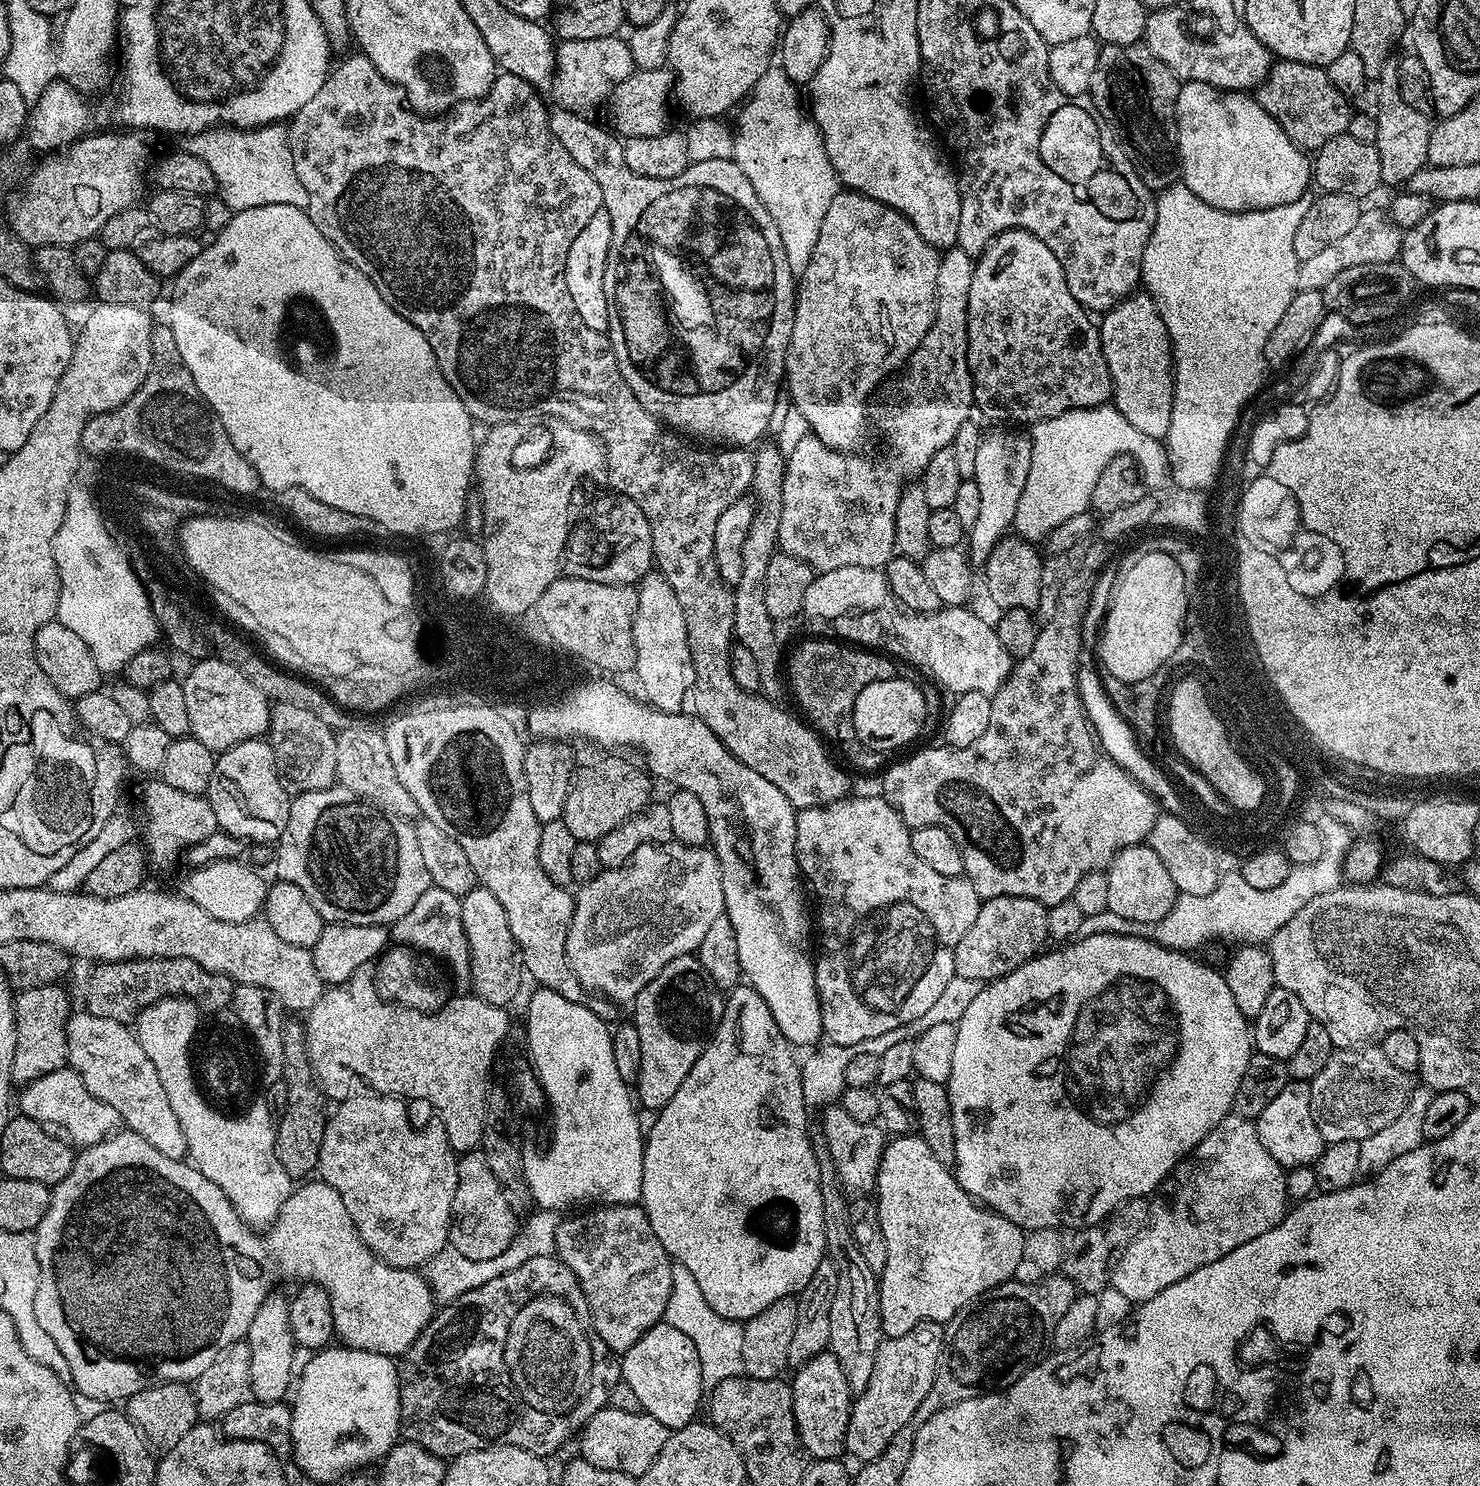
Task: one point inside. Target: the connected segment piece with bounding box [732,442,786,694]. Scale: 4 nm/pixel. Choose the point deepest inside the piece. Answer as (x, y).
(754, 630)

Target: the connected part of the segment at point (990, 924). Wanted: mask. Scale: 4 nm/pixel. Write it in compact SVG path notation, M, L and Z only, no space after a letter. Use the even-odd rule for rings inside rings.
M999 896L983 901L978 918L970 922L970 930L962 934L962 942L958 942L954 950L956 975L991 982L1025 964L1045 947L1043 944L1048 940L1047 913L1045 905L1030 898Z

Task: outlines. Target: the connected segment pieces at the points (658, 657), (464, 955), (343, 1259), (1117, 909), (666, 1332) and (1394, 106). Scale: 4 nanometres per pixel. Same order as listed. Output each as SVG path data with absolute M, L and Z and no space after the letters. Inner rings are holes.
M653 570L640 581L636 588L638 594L638 610L634 614L634 630L632 641L636 658L634 673L640 688L644 691L643 699L659 712L678 712L685 707L694 682L694 662L690 658L688 639L686 638L686 618L682 618L682 608L678 606L678 598L674 598L674 590L670 590L670 582Z
M430 887L414 907L391 925L390 936L397 945L415 950L425 956L441 960L452 971L458 983L467 985L470 980L470 946L466 942L466 930L462 926L461 897L450 890Z
M117 1130L108 1136L102 1142L91 1144L88 1148L83 1149L77 1155L74 1166L70 1170L70 1174L66 1174L66 1178L62 1178L62 1182L51 1185L52 1197L48 1203L46 1214L42 1218L42 1222L37 1226L34 1233L36 1242L36 1253L38 1254L38 1266L40 1267L40 1281L38 1282L38 1294L34 1294L34 1314L38 1317L38 1322L46 1329L46 1334L50 1334L50 1338L54 1338L55 1344L58 1345L58 1350L62 1350L63 1356L66 1358L66 1366L68 1367L68 1376L70 1377L70 1384L75 1391L88 1395L90 1398L98 1398L105 1402L111 1400L120 1400L120 1402L127 1401L128 1397L138 1394L138 1390L147 1388L149 1384L157 1382L194 1382L202 1374L202 1370L207 1370L210 1362L214 1362L217 1356L225 1346L230 1346L230 1342L238 1342L245 1339L250 1330L250 1322L254 1322L254 1314L258 1314L258 1310L264 1305L265 1298L273 1291L272 1279L276 1275L293 1276L296 1282L307 1282L310 1284L320 1284L326 1290L326 1294L330 1298L330 1310L334 1314L334 1333L338 1337L339 1343L346 1348L357 1348L360 1351L372 1351L374 1354L391 1356L399 1358L412 1347L412 1343L420 1337L421 1330L431 1322L434 1313L437 1311L438 1304L432 1294L432 1287L425 1282L423 1275L419 1271L411 1268L395 1268L390 1266L384 1260L379 1260L369 1248L364 1245L360 1235L356 1233L356 1223L350 1218L350 1210L346 1210L346 1202L342 1202L342 1194L338 1194L338 1190L334 1190L334 1186L325 1184L323 1180L316 1178L311 1182L304 1182L304 1184L295 1189L292 1195L289 1196L284 1208L280 1211L274 1223L267 1229L266 1235L268 1237L263 1240L263 1235L257 1234L253 1229L249 1228L247 1224L243 1223L240 1215L236 1212L231 1202L226 1198L226 1194L222 1194L222 1190L218 1186L214 1186L214 1182L210 1182L210 1178L206 1178L206 1174L202 1174L191 1163L184 1160L175 1160L174 1158L166 1158L166 1154L162 1154L158 1150L154 1150L154 1146L150 1146L150 1142L146 1142L146 1138L142 1138L131 1130Z
M1147 843L1124 848L1107 865L1108 873L1108 911L1130 918L1130 922L1158 922L1170 914L1177 898L1174 878L1162 863L1162 858L1154 854Z
M660 1321L621 1357L621 1379L633 1387L644 1411L676 1431L695 1421L704 1397L701 1363L694 1342L674 1326ZM701 1402L701 1404L700 1404Z
M1389 62L1385 64L1378 77L1380 89L1376 92L1376 108L1374 107L1374 115L1378 122L1378 138L1375 145L1378 150L1378 162L1382 162L1383 183L1404 186L1412 175L1418 174L1418 170L1428 164L1432 124L1425 113L1414 110L1414 106L1409 106L1406 98L1402 98L1396 81L1396 70L1397 65Z

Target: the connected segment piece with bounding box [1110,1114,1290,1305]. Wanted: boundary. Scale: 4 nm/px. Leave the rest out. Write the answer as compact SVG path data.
M1235 1114L1224 1116L1222 1122L1218 1122L1218 1126L1198 1142L1196 1149L1184 1157L1160 1185L1158 1192L1148 1210L1148 1224L1134 1242L1126 1246L1112 1267L1110 1287L1126 1294L1133 1305L1154 1298L1154 1294L1162 1294L1166 1286L1182 1282L1186 1274L1194 1274L1194 1270L1210 1266L1210 1262L1218 1262L1218 1258L1230 1254L1230 1250L1242 1246L1242 1242L1250 1242L1250 1238L1258 1238L1258 1234L1266 1234L1266 1230L1274 1227L1290 1207L1285 1168L1270 1158L1270 1150L1262 1146L1255 1123Z

